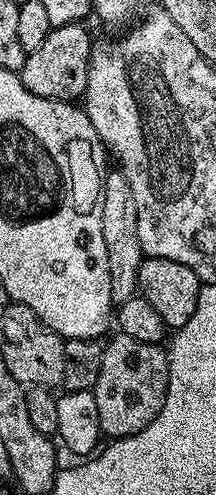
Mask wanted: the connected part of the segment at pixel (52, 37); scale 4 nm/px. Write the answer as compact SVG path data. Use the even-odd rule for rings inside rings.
M79 22L51 28L48 38L36 50L26 53L26 61L20 73L24 86L32 94L49 100L74 102L85 93L90 69L92 39L85 23Z

